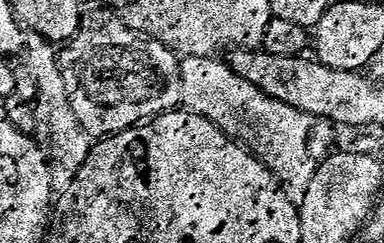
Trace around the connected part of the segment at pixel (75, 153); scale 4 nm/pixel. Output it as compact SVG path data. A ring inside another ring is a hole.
M29 33L26 38L26 65L34 72L34 80L38 80L38 94L34 103L37 130L35 133L47 153L52 168L52 185L57 191L62 192L71 184L74 176L78 176L82 164L86 164L90 139L78 124L74 108L70 108L57 47L41 34Z

